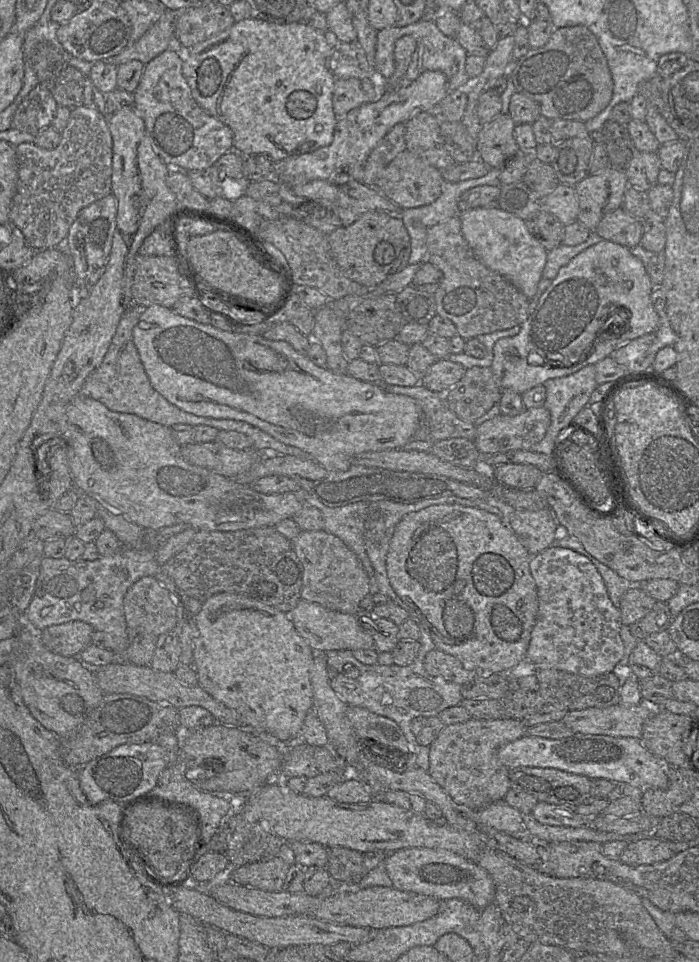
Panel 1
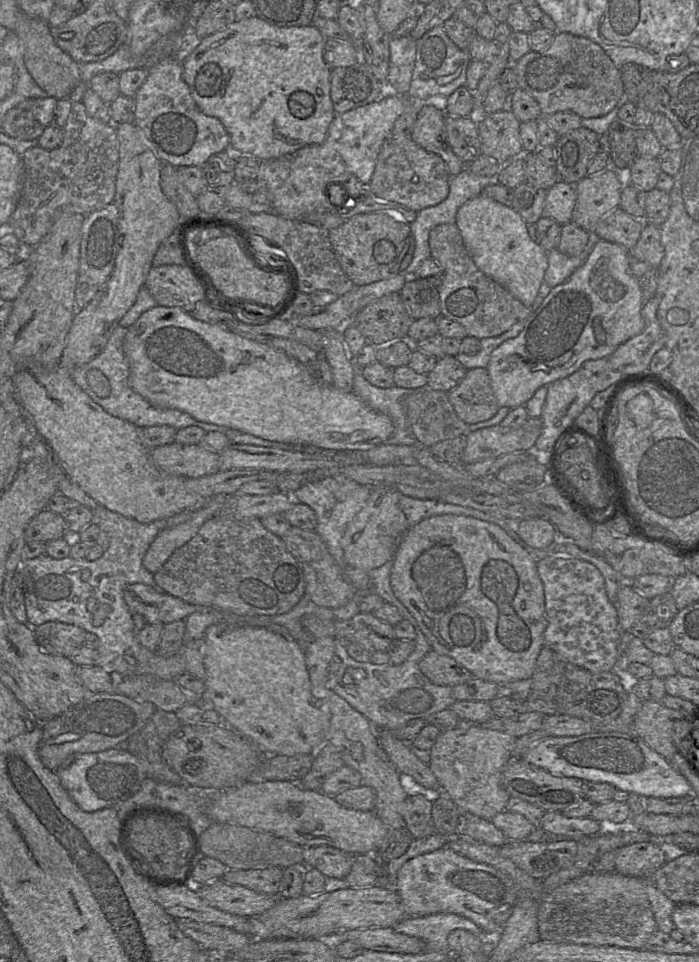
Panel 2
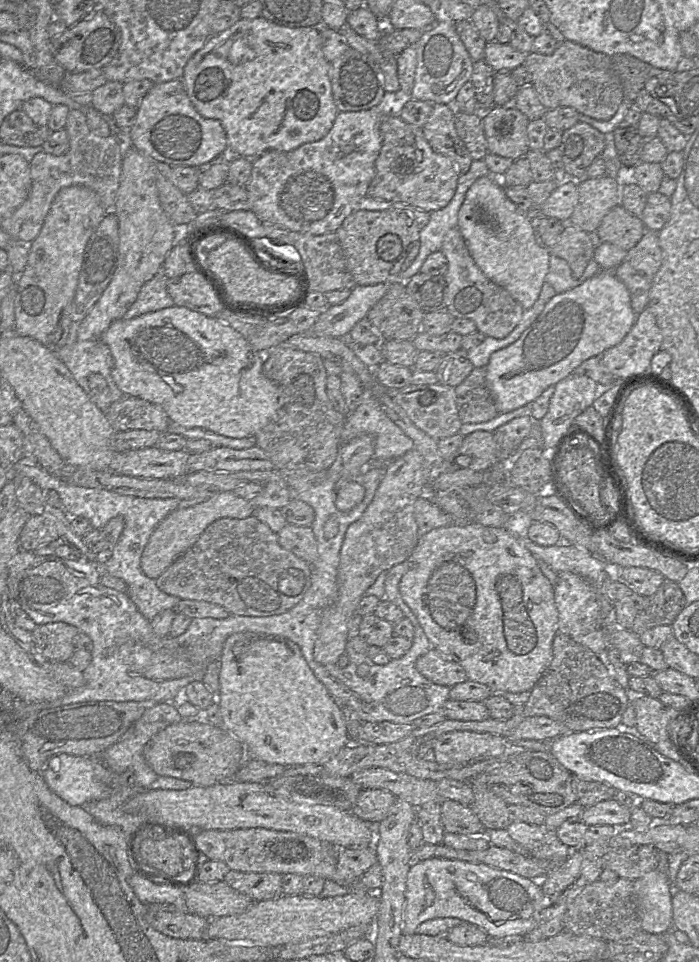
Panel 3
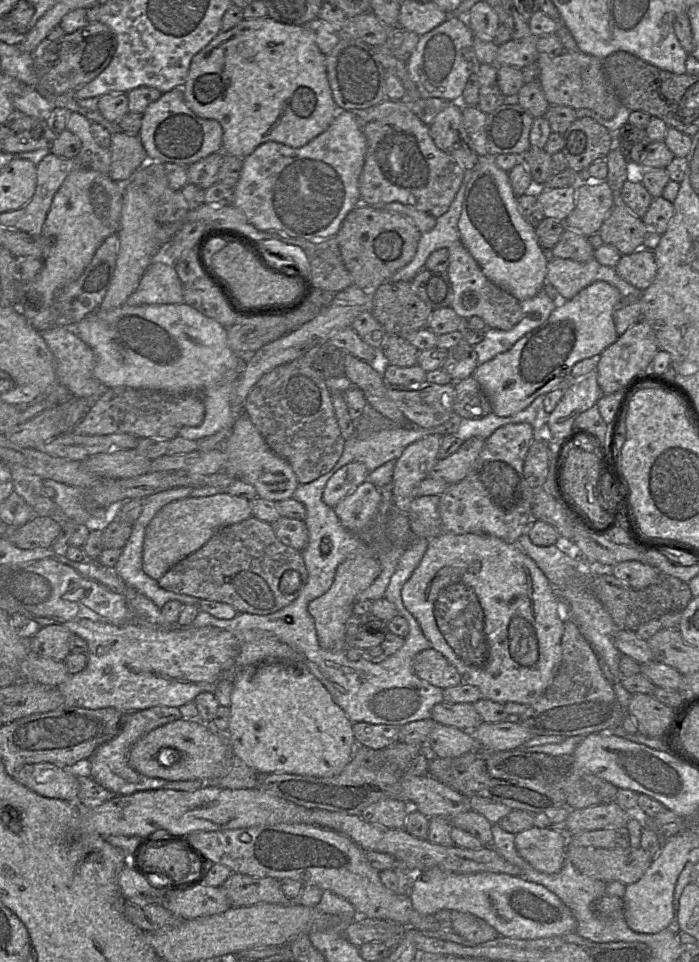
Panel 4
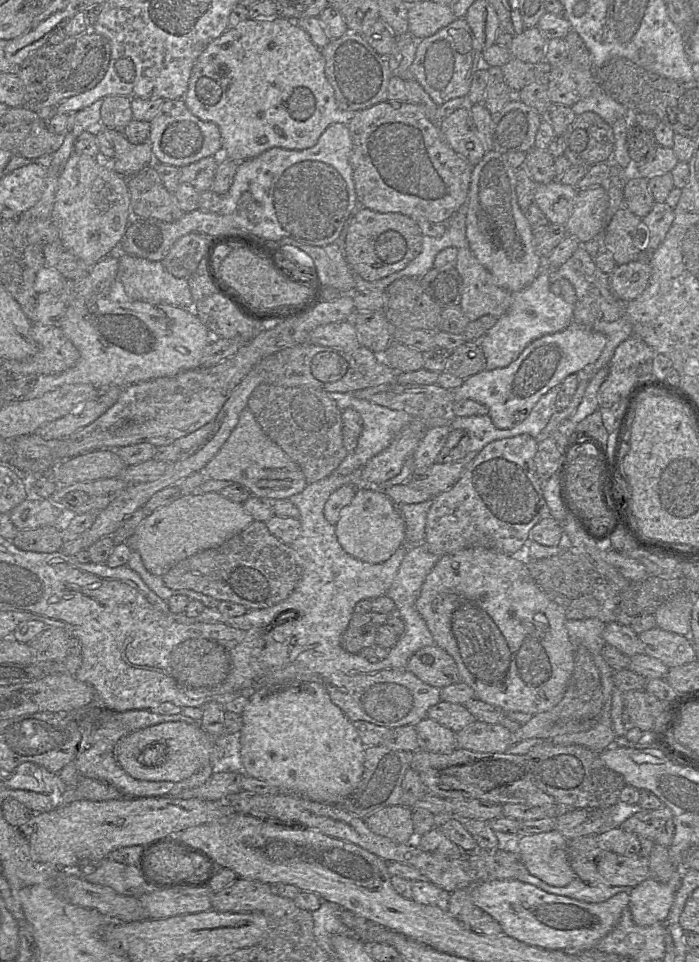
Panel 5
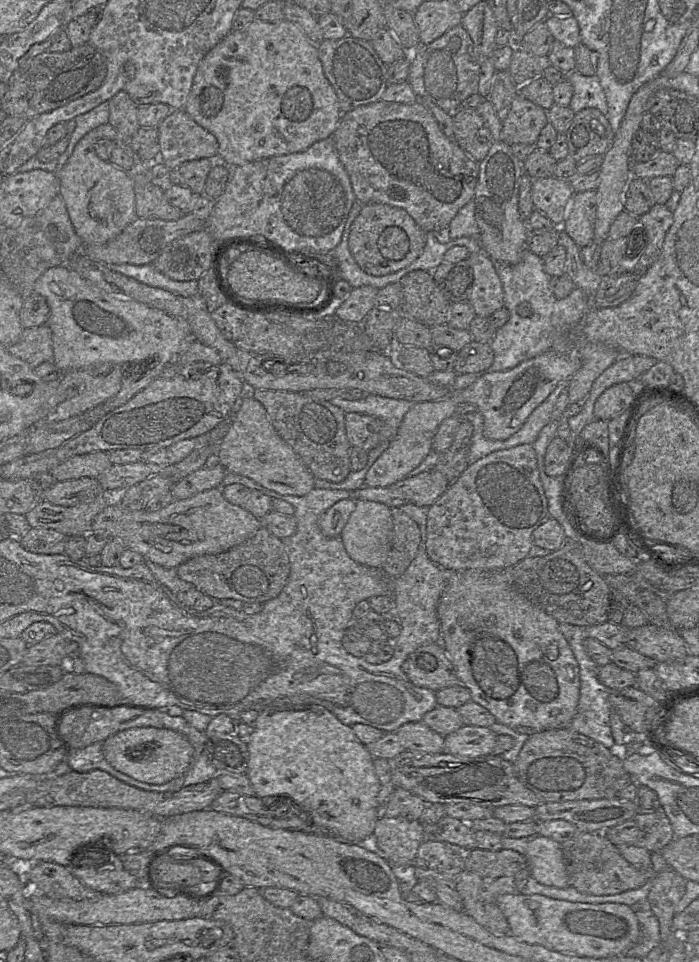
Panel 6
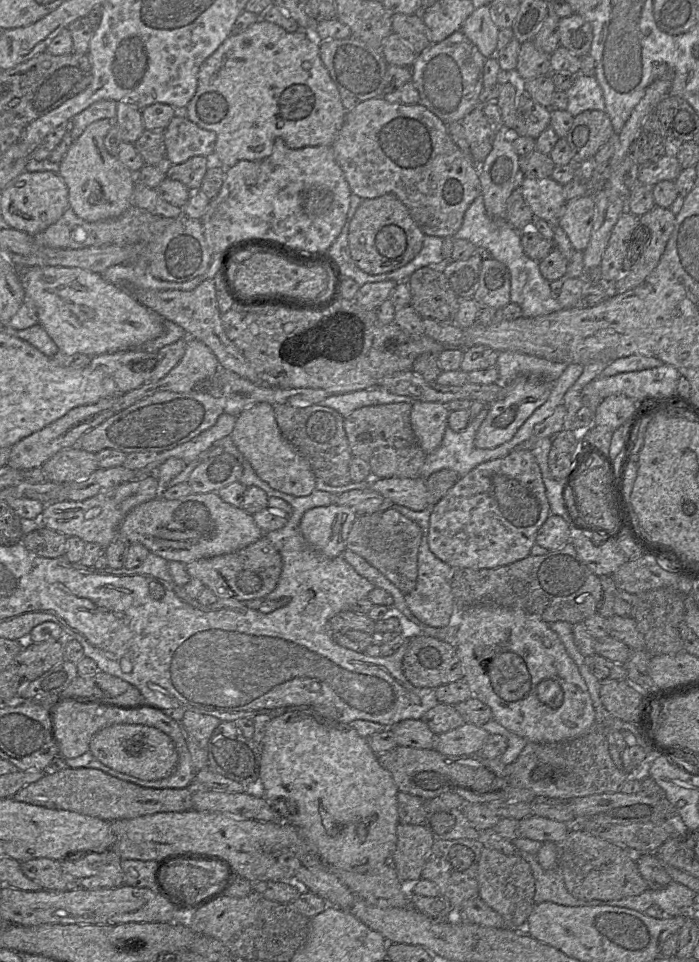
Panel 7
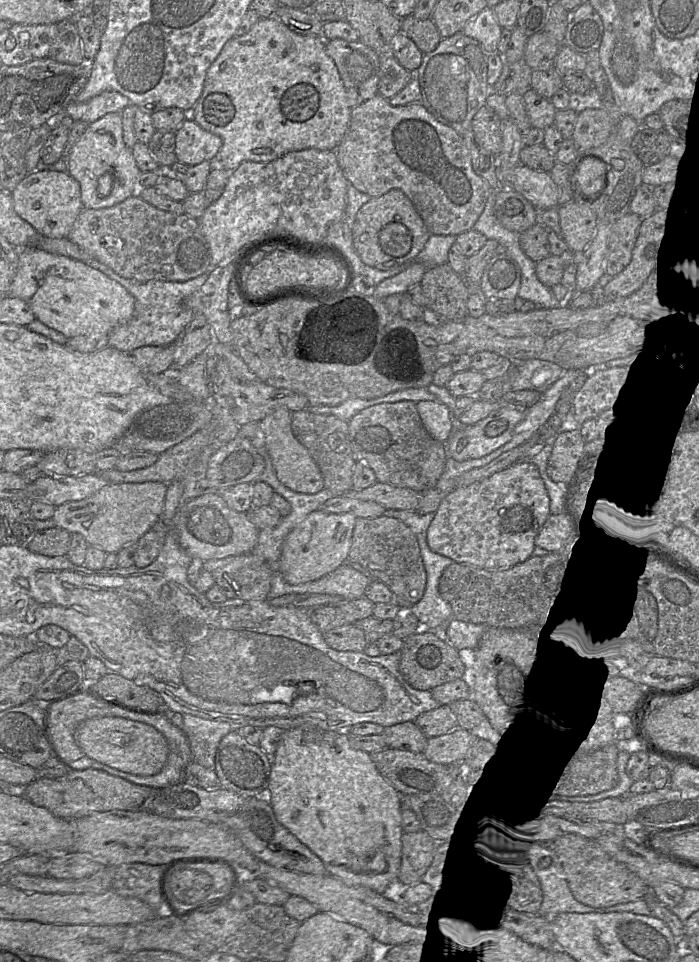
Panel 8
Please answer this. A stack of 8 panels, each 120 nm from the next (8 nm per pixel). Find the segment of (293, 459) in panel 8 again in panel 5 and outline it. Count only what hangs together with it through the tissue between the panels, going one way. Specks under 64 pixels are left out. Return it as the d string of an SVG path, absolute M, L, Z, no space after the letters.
M247 407L240 413L238 423L219 452L203 469L207 479L234 482L245 487L251 496L272 501L289 499L308 485L300 466L262 430Z

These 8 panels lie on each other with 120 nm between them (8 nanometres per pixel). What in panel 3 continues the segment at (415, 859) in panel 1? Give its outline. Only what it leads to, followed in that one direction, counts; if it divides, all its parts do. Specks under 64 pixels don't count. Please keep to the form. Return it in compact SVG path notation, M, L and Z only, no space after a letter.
M430 858L413 865L407 874L402 934L416 934L416 928L425 921L452 917L478 926L488 934L489 938L522 939L536 926L537 905L542 895L539 881L533 881L509 871L486 864Z

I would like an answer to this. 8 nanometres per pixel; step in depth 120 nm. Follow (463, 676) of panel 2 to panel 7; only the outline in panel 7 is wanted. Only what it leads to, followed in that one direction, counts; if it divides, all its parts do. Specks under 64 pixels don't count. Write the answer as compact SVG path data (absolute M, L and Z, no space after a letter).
M419 635L411 639L402 670L418 688L433 688L461 680L463 668L453 642Z

